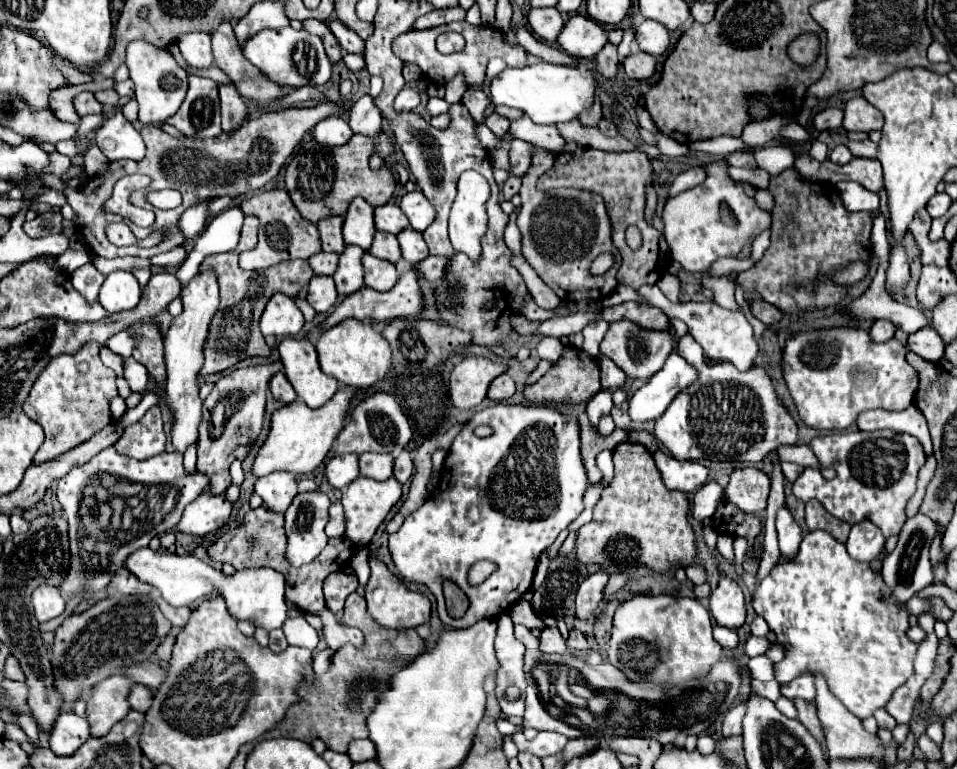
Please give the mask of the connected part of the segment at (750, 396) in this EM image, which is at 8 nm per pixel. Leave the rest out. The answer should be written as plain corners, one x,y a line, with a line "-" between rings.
690,334
678,340
676,350
698,372
698,380
692,386
688,386
688,390
680,390
680,394
672,400
668,410
656,420
654,434
676,460
706,458
706,460
730,460
730,462
760,462
768,454
776,452
780,444
782,446
796,444
796,440
798,440
796,420
790,416
788,408
784,406
782,398
778,396
778,392
772,386
772,380
764,368
752,366
752,368
740,372
730,362
708,364
702,346
698,346
698,342

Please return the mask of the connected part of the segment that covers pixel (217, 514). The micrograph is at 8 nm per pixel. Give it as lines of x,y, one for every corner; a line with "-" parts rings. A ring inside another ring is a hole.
210,490
200,494
192,504
186,506
180,524
176,526
184,534
206,536
222,528
232,512
232,502
226,496
216,496

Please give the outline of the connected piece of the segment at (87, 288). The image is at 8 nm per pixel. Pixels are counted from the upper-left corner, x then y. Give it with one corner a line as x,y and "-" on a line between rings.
84,264
80,266
72,276
70,276
70,282
72,286
88,300
88,302
94,302
98,298
98,292
100,292
100,286
104,282
104,276
92,266
92,264

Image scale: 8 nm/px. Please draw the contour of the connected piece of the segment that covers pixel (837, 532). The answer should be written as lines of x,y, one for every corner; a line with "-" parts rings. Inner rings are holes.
810,500
806,504
806,520
808,520
808,530
816,530
816,528
826,530
826,532
830,532
842,544
848,538
848,530
842,530
844,528
842,520
834,518
824,508
820,508
820,502
816,502
816,500

